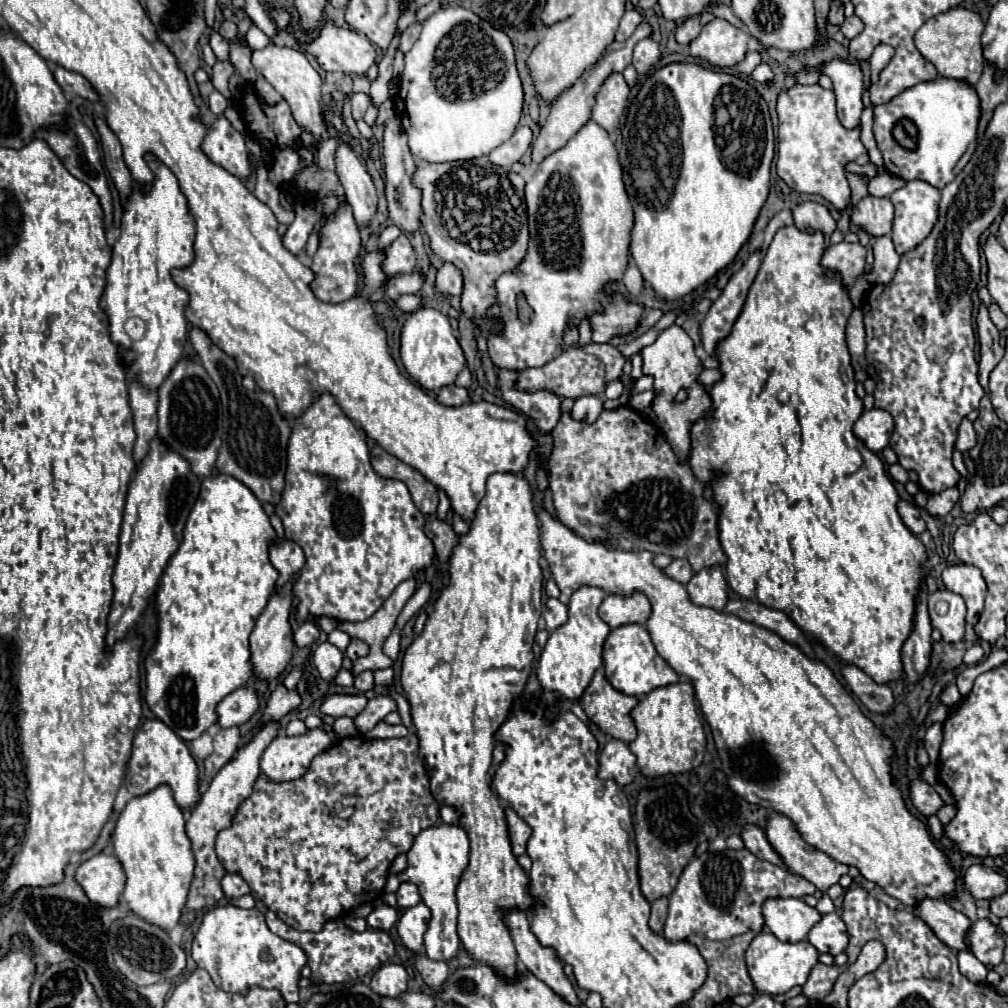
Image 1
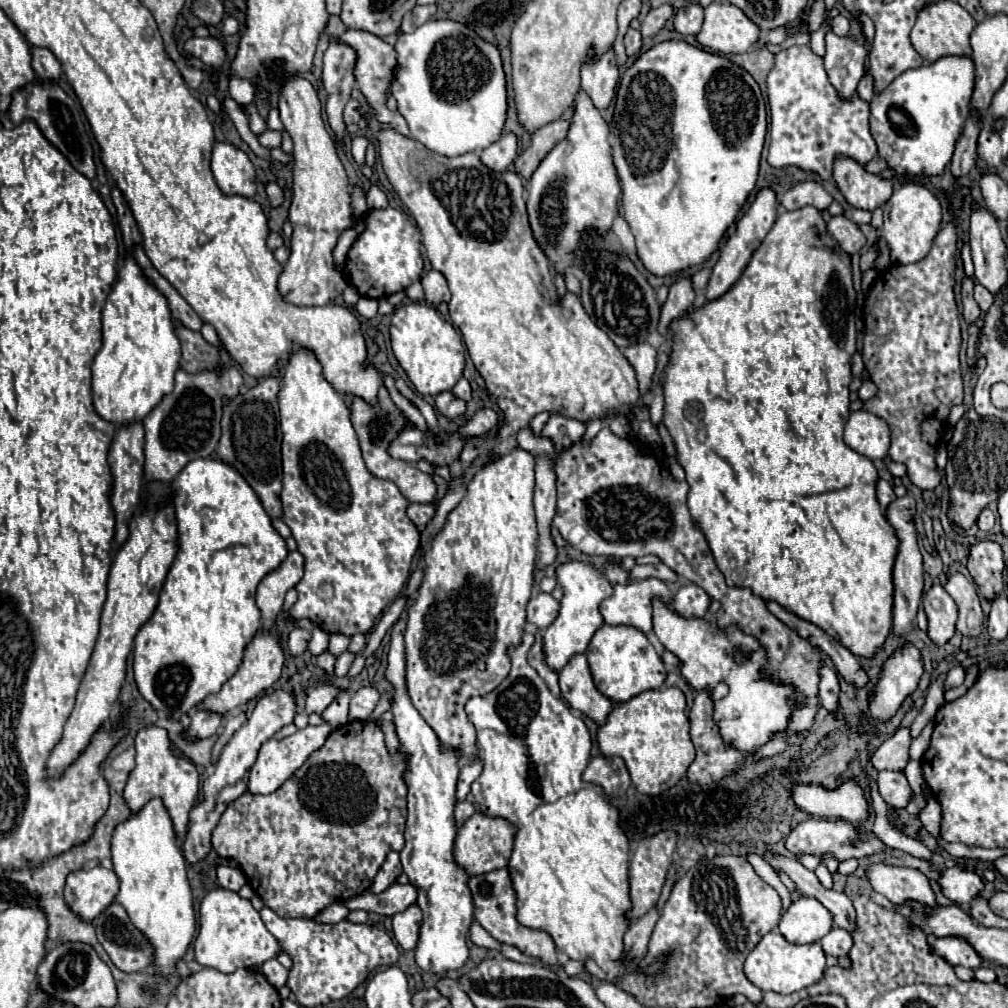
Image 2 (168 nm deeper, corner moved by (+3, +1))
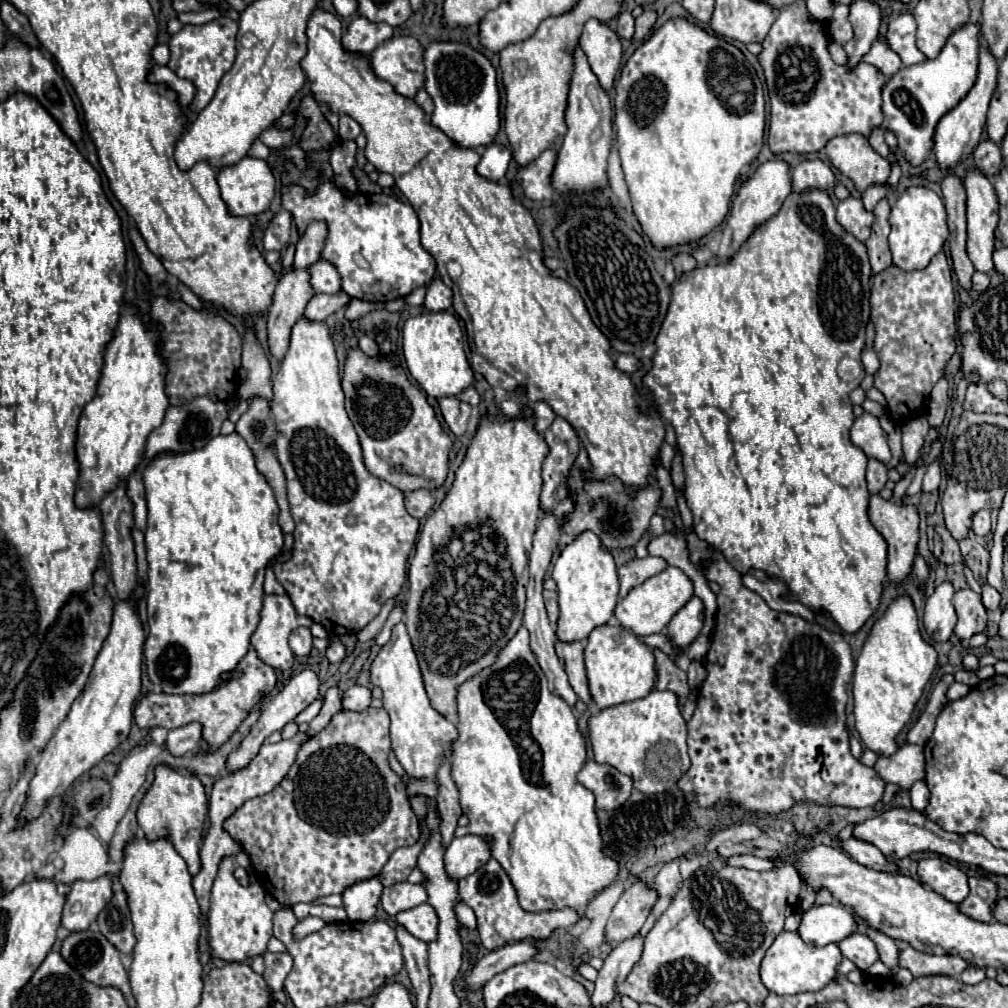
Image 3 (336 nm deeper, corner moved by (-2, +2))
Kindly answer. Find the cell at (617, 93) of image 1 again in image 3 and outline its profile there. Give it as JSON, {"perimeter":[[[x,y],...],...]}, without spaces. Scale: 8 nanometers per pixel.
{"perimeter":[[[590,19],[582,27],[580,47],[588,55],[588,63],[600,85],[610,91],[622,59],[622,45],[618,35],[606,23]]]}

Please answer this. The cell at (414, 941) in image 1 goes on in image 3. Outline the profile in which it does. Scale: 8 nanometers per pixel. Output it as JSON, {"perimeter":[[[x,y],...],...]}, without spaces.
{"perimeter":[[[428,903],[418,905],[414,909],[400,911],[396,915],[396,921],[400,925],[404,925],[406,931],[412,933],[414,937],[418,937],[420,941],[430,943],[438,937],[438,915]]]}

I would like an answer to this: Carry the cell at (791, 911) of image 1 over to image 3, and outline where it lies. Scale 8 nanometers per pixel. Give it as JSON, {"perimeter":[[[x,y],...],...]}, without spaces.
{"perimeter":[[[820,905],[810,907],[802,915],[798,933],[806,943],[824,947],[830,943],[840,943],[842,939],[856,933],[856,929],[856,919],[842,905]]]}

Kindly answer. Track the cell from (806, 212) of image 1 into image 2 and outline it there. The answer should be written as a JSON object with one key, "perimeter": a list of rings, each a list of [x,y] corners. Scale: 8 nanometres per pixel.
{"perimeter":[[[817,182],[797,184],[791,190],[787,190],[781,198],[781,204],[787,210],[799,210],[803,206],[813,206],[817,210],[827,210],[831,202],[833,202],[833,198]]]}

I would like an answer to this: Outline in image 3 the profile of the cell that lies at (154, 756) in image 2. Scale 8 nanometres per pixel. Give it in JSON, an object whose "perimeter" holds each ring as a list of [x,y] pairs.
{"perimeter":[[[166,765],[156,767],[156,779],[148,793],[144,795],[142,803],[138,805],[138,825],[144,831],[148,841],[156,841],[160,837],[170,839],[174,849],[182,855],[182,859],[188,863],[190,875],[196,875],[200,871],[200,841],[202,841],[202,829],[204,819],[208,813],[208,799],[204,793],[202,783],[194,775],[182,775]]]}

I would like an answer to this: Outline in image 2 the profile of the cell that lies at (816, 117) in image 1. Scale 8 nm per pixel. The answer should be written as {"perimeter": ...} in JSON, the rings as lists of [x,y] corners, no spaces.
{"perimeter":[[[791,46],[775,54],[775,68],[767,76],[767,98],[771,110],[771,142],[767,160],[773,168],[797,166],[817,174],[821,180],[833,180],[833,164],[837,154],[843,154],[861,166],[877,156],[875,140],[869,134],[869,104],[859,96],[855,96],[851,102],[843,102],[835,94],[835,88],[823,70],[823,58],[815,56],[809,46]]]}

